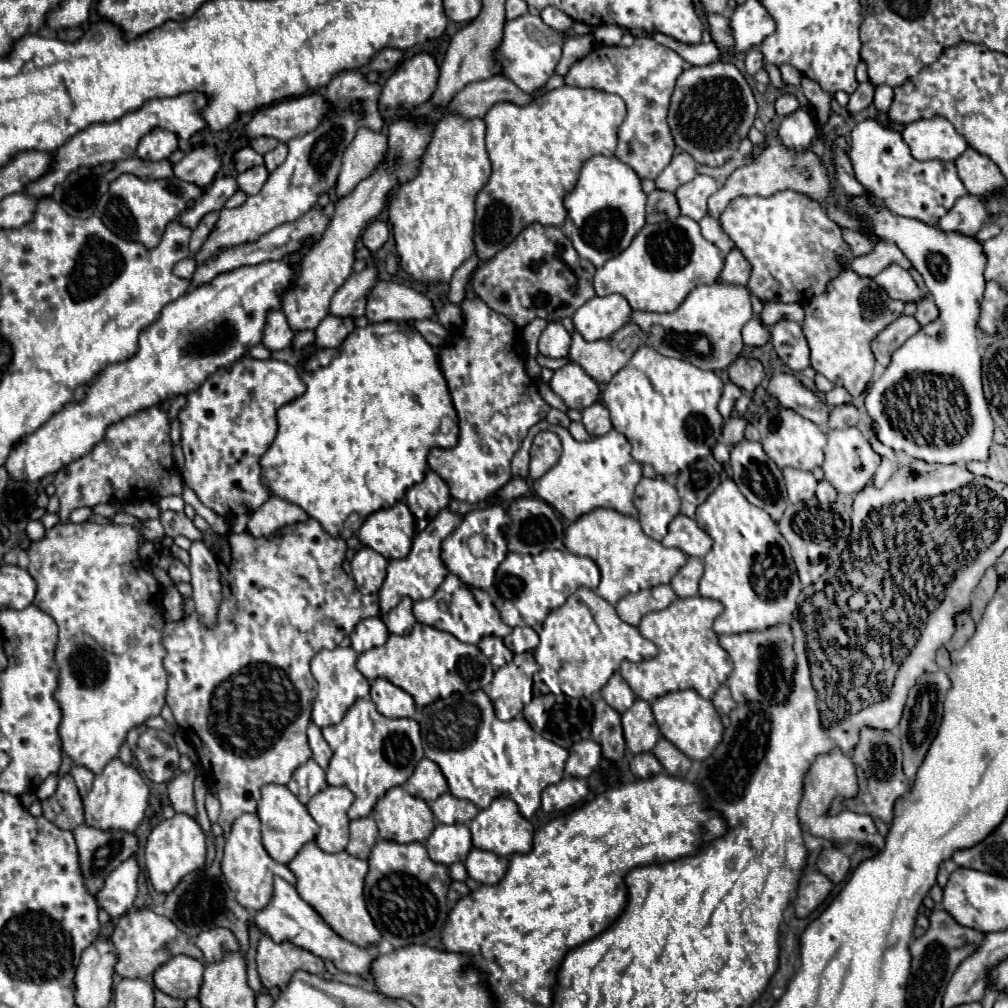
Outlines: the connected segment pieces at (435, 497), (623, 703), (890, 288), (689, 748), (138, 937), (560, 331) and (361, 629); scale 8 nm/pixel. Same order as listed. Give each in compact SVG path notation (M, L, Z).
M428 471L424 481L412 485L406 493L406 505L420 521L430 521L432 517L436 517L440 509L448 507L448 503L450 503L448 485L434 471Z
M614 673L610 677L610 681L602 687L600 691L602 699L608 701L608 705L612 705L612 709L616 709L618 713L624 713L636 699L636 695L632 693L630 685L622 679L620 673Z
M888 265L882 269L876 277L872 277L892 299L900 299L904 303L916 303L924 299L926 295L918 289L916 281L910 277L910 273L898 265Z
M694 689L686 691L674 691L658 697L652 703L652 713L656 717L656 723L660 727L660 733L672 741L684 755L690 759L706 759L712 755L716 745L722 741L724 725L720 721L718 711L714 709L712 701L700 697Z
M150 909L142 911L130 911L124 917L118 919L118 925L110 937L116 945L116 973L120 977L130 977L130 979L144 979L156 971L156 967L164 965L170 957L174 955L190 955L194 959L202 959L202 951L190 941L190 935L178 929L168 917L156 915Z
M552 321L548 327L542 331L538 339L538 351L550 359L560 359L566 357L570 351L570 333L564 329L562 323Z
M366 617L362 621L358 621L358 625L354 627L350 639L352 639L352 649L356 653L364 653L372 647L384 645L384 641L388 639L388 629L382 623L380 617Z

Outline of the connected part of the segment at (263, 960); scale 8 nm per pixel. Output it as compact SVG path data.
M262 935L258 943L258 975L266 989L288 985L294 971L304 969L308 973L322 975L326 971L324 961L306 949L286 943L274 943L268 935Z

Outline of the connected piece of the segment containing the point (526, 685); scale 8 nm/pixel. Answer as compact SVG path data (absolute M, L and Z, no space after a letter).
M520 653L494 673L488 695L494 703L498 719L508 721L520 715L524 706L533 698L533 675L538 671L534 655Z

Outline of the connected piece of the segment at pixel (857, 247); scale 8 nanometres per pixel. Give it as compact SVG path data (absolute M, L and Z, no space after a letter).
M842 227L842 237L844 237L844 241L850 245L852 255L866 255L866 253L872 251L870 239L868 239L864 233L860 233L860 231L852 231L852 229Z

